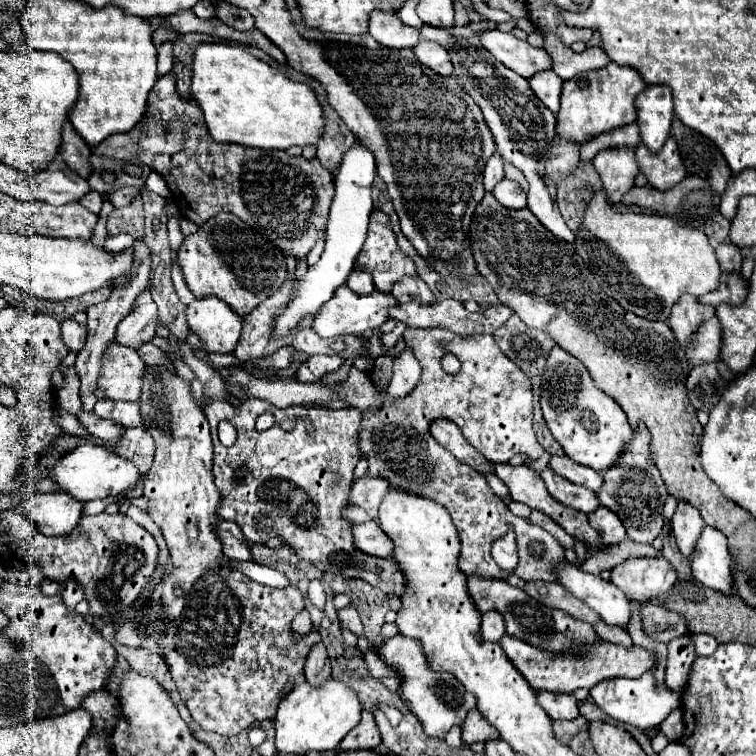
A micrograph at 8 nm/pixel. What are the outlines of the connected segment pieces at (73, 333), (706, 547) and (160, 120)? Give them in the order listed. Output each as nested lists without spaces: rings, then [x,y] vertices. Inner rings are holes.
[[[66,319],[62,321],[62,339],[64,343],[68,345],[70,351],[80,351],[84,347],[84,341],[86,341],[86,335],[88,335],[88,327],[74,321],[74,319]]]
[[[706,525],[702,529],[702,537],[698,537],[698,545],[690,561],[692,561],[692,575],[702,585],[716,589],[724,595],[730,595],[732,569],[730,569],[726,537],[722,531]]]
[[[168,73],[156,81],[148,95],[150,111],[146,119],[132,129],[126,135],[112,135],[100,145],[96,145],[92,151],[100,157],[118,159],[118,161],[140,161],[148,165],[150,169],[158,171],[172,193],[174,203],[178,205],[180,213],[196,223],[202,225],[214,213],[228,211],[240,217],[244,223],[248,223],[252,229],[258,229],[272,245],[278,245],[284,255],[292,255],[296,261],[304,261],[310,249],[316,245],[320,233],[326,229],[328,211],[334,197],[334,175],[320,165],[318,159],[304,159],[304,157],[290,157],[286,151],[264,151],[264,149],[252,149],[242,145],[222,145],[216,143],[206,123],[202,121],[202,111],[192,99],[180,99],[176,93],[176,81],[174,73]]]

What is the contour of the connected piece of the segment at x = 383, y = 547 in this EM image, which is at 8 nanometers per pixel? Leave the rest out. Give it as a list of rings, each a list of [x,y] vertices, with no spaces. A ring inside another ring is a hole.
[[[376,521],[368,523],[354,523],[352,527],[354,533],[354,545],[356,549],[374,555],[374,557],[390,557],[394,551],[394,543],[386,539],[384,531]]]

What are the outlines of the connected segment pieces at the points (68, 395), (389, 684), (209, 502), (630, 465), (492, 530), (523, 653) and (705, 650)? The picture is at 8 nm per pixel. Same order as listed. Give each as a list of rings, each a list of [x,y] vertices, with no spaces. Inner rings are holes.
[[[66,367],[66,369],[62,369],[62,377],[64,377],[64,385],[56,391],[58,407],[76,415],[82,409],[80,397],[78,397],[78,387],[80,387],[78,373],[74,367]]]
[[[374,649],[364,651],[362,657],[364,657],[366,667],[368,667],[368,671],[370,671],[370,675],[372,675],[374,679],[378,679],[378,681],[380,681],[382,685],[386,685],[386,689],[390,689],[390,691],[396,691],[396,689],[398,689],[398,683],[400,683],[398,673],[396,673],[392,667],[384,665]]]
[[[146,367],[146,373],[142,377],[142,397],[138,401],[140,405],[140,413],[142,413],[142,421],[146,425],[146,431],[152,435],[154,439],[154,463],[150,467],[150,471],[146,473],[144,477],[144,495],[150,499],[150,505],[148,505],[148,513],[150,517],[156,521],[156,525],[162,529],[164,533],[164,539],[170,547],[170,553],[172,553],[172,569],[164,575],[162,583],[154,587],[152,595],[148,601],[142,601],[142,603],[136,603],[134,609],[128,613],[128,619],[124,621],[124,625],[118,629],[116,633],[116,639],[128,647],[136,647],[136,645],[144,645],[146,649],[150,651],[156,651],[160,653],[168,667],[170,667],[170,673],[180,689],[180,695],[182,695],[182,701],[186,703],[188,711],[192,713],[192,719],[204,729],[204,731],[214,731],[214,733],[220,733],[224,737],[232,737],[232,735],[238,735],[240,731],[244,731],[246,727],[250,727],[252,723],[258,723],[262,719],[274,719],[276,715],[276,709],[278,709],[278,703],[282,701],[284,697],[284,687],[288,683],[292,683],[294,687],[300,685],[304,681],[304,663],[306,663],[306,653],[310,653],[310,645],[316,645],[320,641],[320,635],[316,631],[308,633],[306,637],[302,637],[300,641],[294,637],[294,631],[292,631],[292,621],[294,617],[304,609],[304,599],[302,599],[302,593],[296,589],[296,587],[282,587],[278,591],[274,591],[272,587],[268,585],[262,585],[262,583],[256,583],[252,579],[248,579],[246,575],[242,573],[236,573],[236,571],[230,571],[230,569],[222,569],[218,565],[218,557],[222,557],[222,547],[220,547],[220,541],[212,529],[214,525],[214,517],[216,517],[216,505],[220,501],[220,493],[214,485],[214,477],[212,477],[212,441],[210,441],[210,429],[208,429],[208,421],[206,421],[206,415],[202,411],[202,407],[194,401],[192,397],[192,391],[190,391],[190,383],[184,381],[182,377],[178,377],[174,371],[170,371],[168,367]]]
[[[640,425],[638,433],[634,435],[632,443],[628,445],[626,453],[618,461],[616,467],[608,469],[604,473],[604,485],[598,491],[598,499],[604,507],[614,511],[620,521],[626,527],[626,533],[632,541],[638,543],[652,543],[662,533],[664,515],[662,505],[668,495],[668,489],[660,477],[658,467],[654,465],[654,457],[650,453],[650,433],[646,433],[646,427]]]
[[[406,329],[404,341],[420,361],[422,377],[418,389],[398,401],[390,399],[382,389],[382,409],[378,413],[364,413],[360,429],[360,453],[366,453],[370,459],[368,473],[384,477],[394,487],[402,487],[406,491],[434,499],[448,509],[460,535],[462,547],[458,569],[462,573],[476,573],[494,579],[508,579],[510,575],[516,575],[524,581],[554,581],[550,569],[556,561],[564,559],[564,547],[530,519],[516,517],[504,505],[504,501],[492,493],[482,473],[474,471],[468,465],[462,465],[452,453],[446,453],[446,449],[438,445],[428,431],[430,423],[442,417],[454,421],[470,445],[484,451],[486,457],[494,463],[506,463],[518,453],[524,453],[530,459],[540,459],[544,455],[544,449],[532,431],[530,379],[496,347],[492,335],[462,337],[446,329]],[[444,353],[460,355],[462,369],[456,375],[446,375],[442,371],[440,357]],[[516,421],[522,423],[522,433],[512,431],[512,423]],[[488,441],[492,447],[486,447]],[[508,527],[512,527],[516,533],[520,555],[520,563],[512,573],[502,571],[490,555],[492,541],[506,535]],[[532,541],[542,543],[542,557],[532,557]]]
[[[504,635],[498,645],[504,649],[506,657],[514,663],[514,667],[526,677],[526,681],[536,691],[552,691],[552,693],[572,693],[580,687],[592,687],[598,681],[610,679],[610,677],[640,677],[648,671],[654,671],[658,665],[658,655],[650,649],[644,649],[640,645],[622,647],[608,641],[596,641],[596,643],[584,643],[578,649],[568,649],[562,653],[546,653],[544,649],[538,649],[522,639]]]
[[[692,633],[690,641],[694,641],[694,649],[698,655],[712,655],[718,647],[718,641],[706,633]]]

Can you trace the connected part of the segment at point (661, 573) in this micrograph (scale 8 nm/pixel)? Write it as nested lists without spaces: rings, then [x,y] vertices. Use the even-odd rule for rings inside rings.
[[[630,557],[612,569],[610,581],[626,593],[628,599],[646,603],[670,591],[678,573],[666,557]]]

